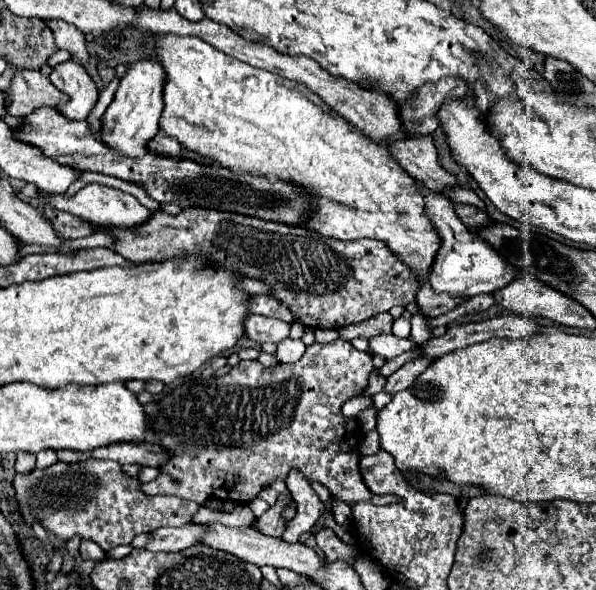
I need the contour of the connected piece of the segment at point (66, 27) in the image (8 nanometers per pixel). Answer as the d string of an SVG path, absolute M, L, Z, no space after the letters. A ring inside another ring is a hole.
M48 20L46 24L52 28L52 32L54 32L54 36L56 36L58 48L68 50L68 52L70 52L74 58L78 58L82 64L88 62L90 54L88 54L88 50L86 50L86 40L84 40L84 34L82 34L76 26L70 26L70 24L64 22L64 20Z

